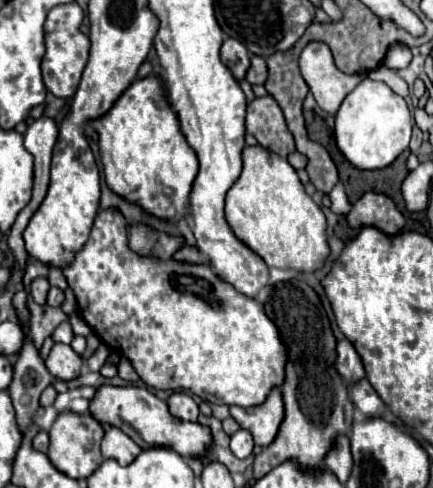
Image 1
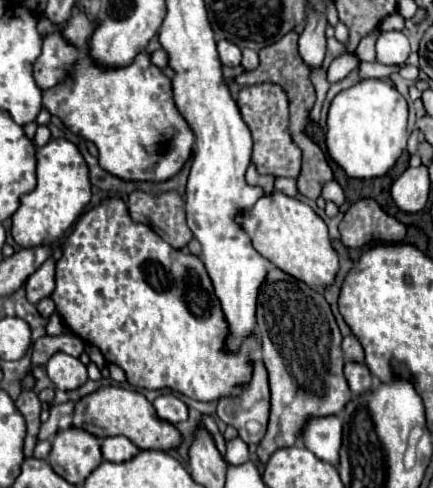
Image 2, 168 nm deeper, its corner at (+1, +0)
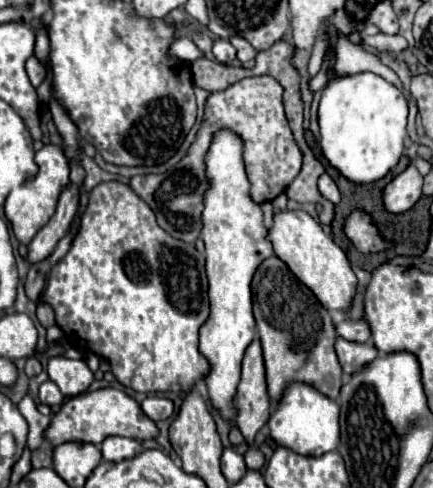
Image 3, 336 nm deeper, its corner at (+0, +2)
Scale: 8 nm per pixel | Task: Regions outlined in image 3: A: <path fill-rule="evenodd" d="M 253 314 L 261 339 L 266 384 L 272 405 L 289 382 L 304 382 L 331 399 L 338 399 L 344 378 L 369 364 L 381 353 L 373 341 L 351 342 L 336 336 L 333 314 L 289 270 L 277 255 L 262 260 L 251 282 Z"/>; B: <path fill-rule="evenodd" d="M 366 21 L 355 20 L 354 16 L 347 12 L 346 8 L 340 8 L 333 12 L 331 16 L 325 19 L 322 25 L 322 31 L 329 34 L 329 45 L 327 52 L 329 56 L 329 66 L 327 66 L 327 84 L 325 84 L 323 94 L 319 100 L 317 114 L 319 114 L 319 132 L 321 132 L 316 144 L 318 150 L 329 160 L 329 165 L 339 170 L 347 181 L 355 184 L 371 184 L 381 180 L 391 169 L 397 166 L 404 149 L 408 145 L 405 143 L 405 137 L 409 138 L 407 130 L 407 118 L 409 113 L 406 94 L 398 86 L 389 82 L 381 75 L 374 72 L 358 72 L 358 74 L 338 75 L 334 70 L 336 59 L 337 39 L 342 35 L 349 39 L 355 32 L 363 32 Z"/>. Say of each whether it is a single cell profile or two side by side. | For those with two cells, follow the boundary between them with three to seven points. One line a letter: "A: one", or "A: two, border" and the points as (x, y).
A: two, border (336, 336), (333, 347), (343, 378)
B: one

